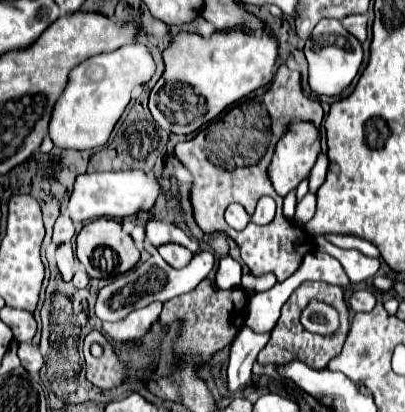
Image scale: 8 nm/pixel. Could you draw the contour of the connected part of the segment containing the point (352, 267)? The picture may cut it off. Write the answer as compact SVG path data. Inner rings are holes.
M315 237L315 247L319 251L325 251L329 253L331 257L339 259L345 273L349 275L351 283L357 285L369 277L373 277L379 269L379 259L371 259L371 257L365 257L363 253L355 251L355 249L341 249L341 247L335 247L333 243L329 243L325 237Z

